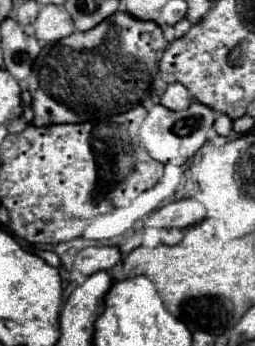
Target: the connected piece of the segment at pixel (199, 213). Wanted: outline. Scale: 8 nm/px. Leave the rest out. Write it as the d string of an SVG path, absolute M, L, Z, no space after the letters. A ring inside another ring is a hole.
M185 198L185 200L175 200L147 216L145 226L155 226L155 228L189 228L199 224L207 216L207 210L195 200L195 198Z

